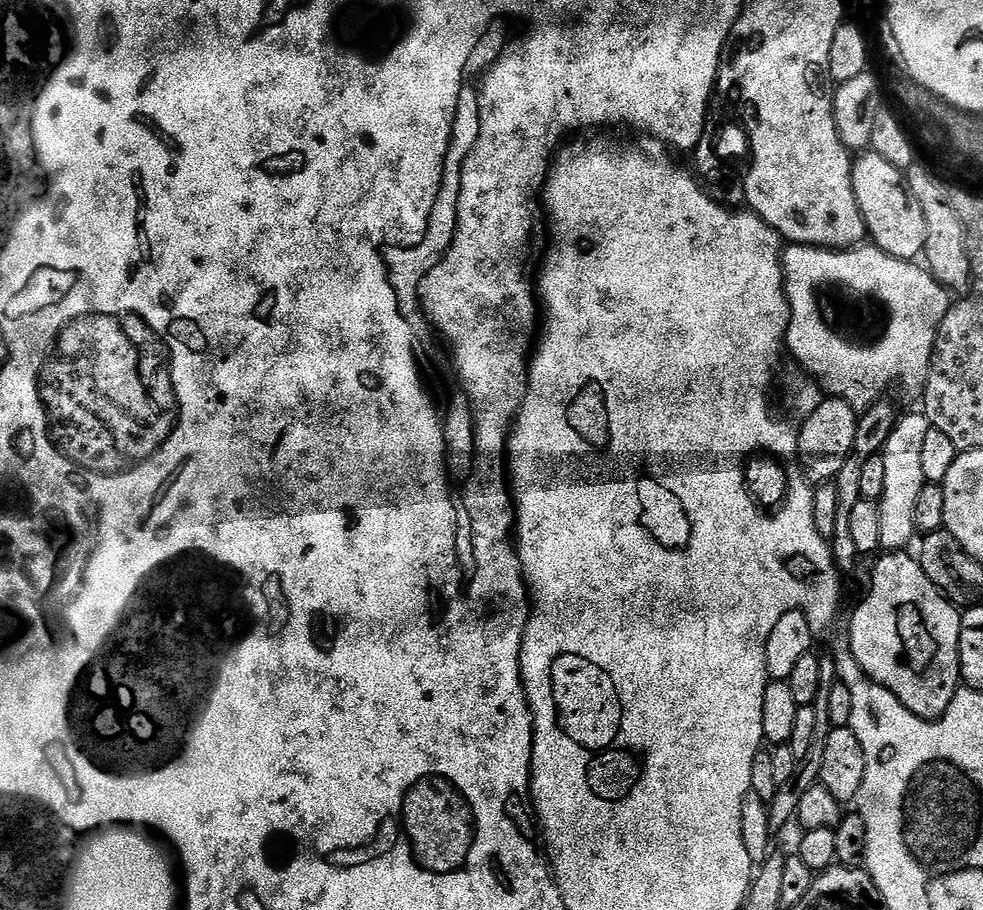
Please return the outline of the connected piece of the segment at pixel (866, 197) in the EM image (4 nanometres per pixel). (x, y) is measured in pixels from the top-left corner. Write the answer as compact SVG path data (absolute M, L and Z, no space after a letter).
M868 150L852 165L852 185L870 240L872 236L871 243L894 258L915 261L926 246L926 218L919 211L908 209L910 196L902 183L901 169Z

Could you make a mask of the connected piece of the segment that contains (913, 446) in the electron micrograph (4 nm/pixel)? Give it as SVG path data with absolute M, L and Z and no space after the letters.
M916 410L909 416L901 415L896 421L893 432L886 441L882 451L886 462L886 483L882 490L882 498L878 502L881 513L881 549L885 553L907 549L918 533L914 526L914 505L918 503L918 494L922 494L926 483L922 474L922 445L930 425L923 411Z

